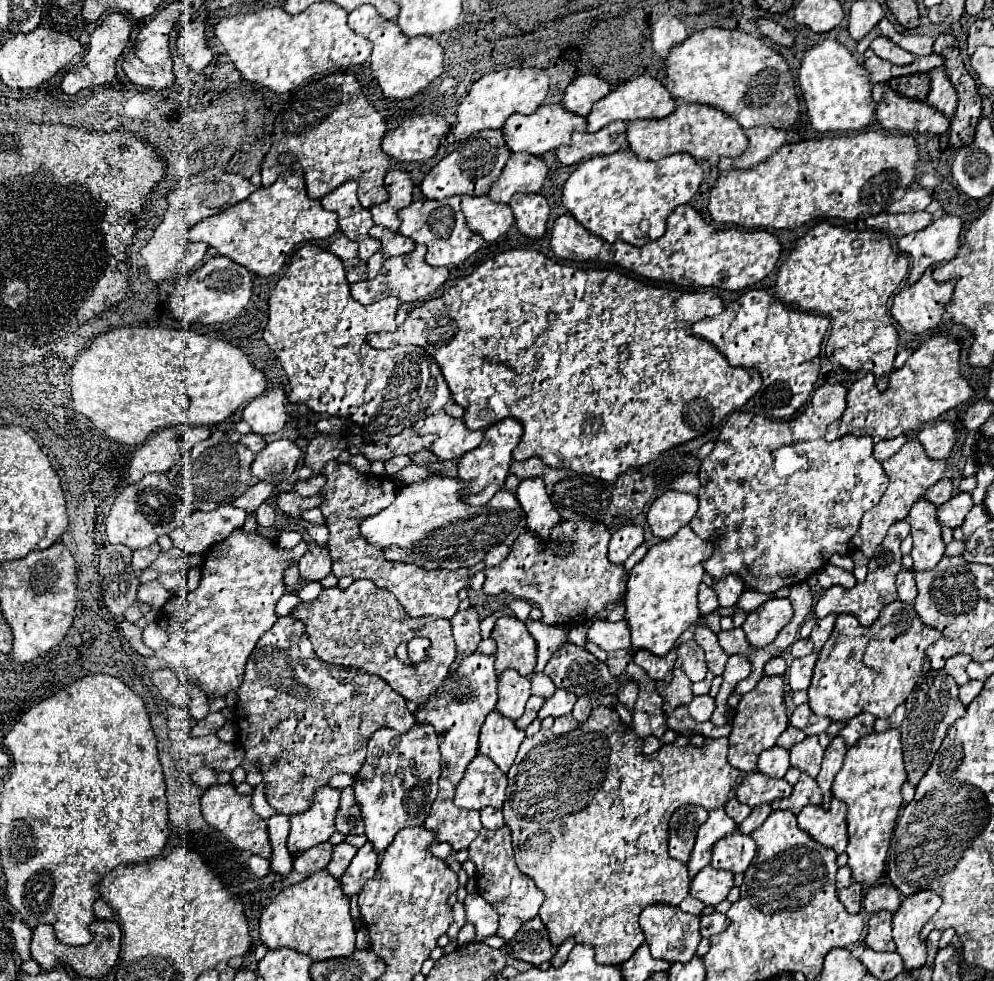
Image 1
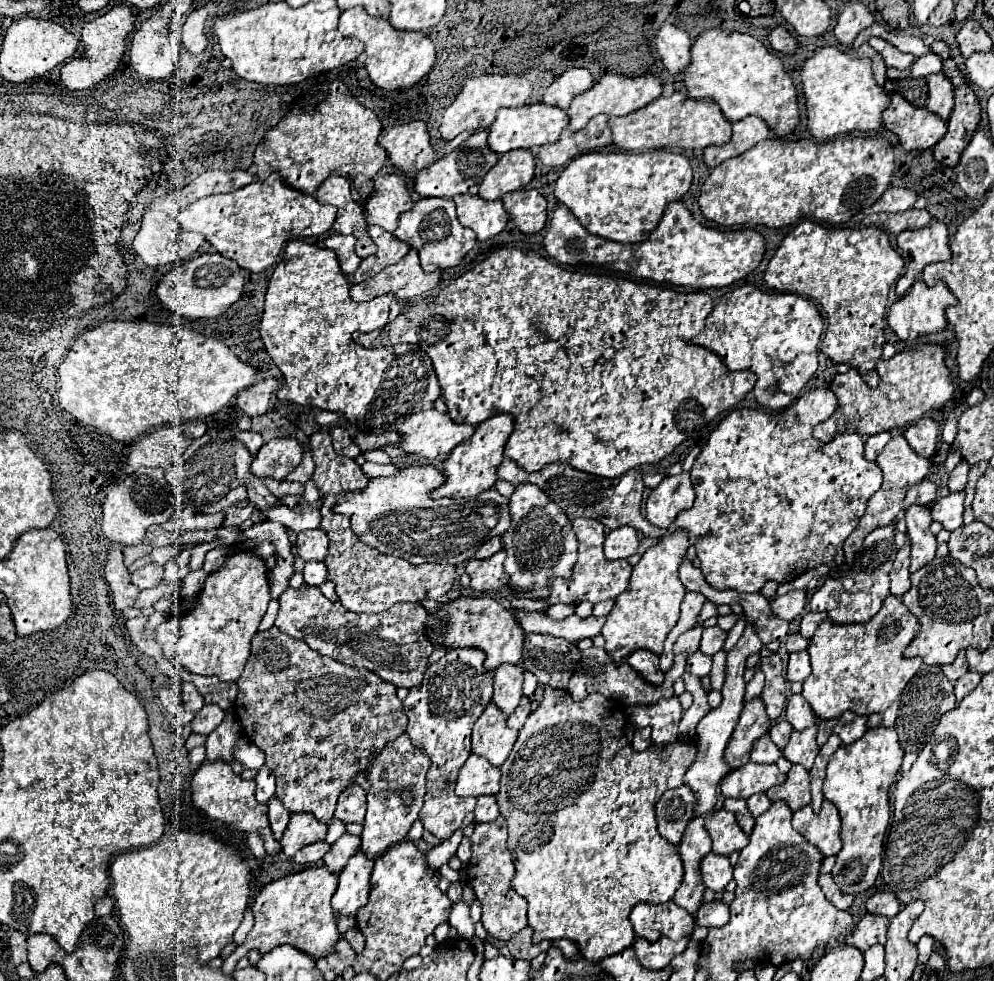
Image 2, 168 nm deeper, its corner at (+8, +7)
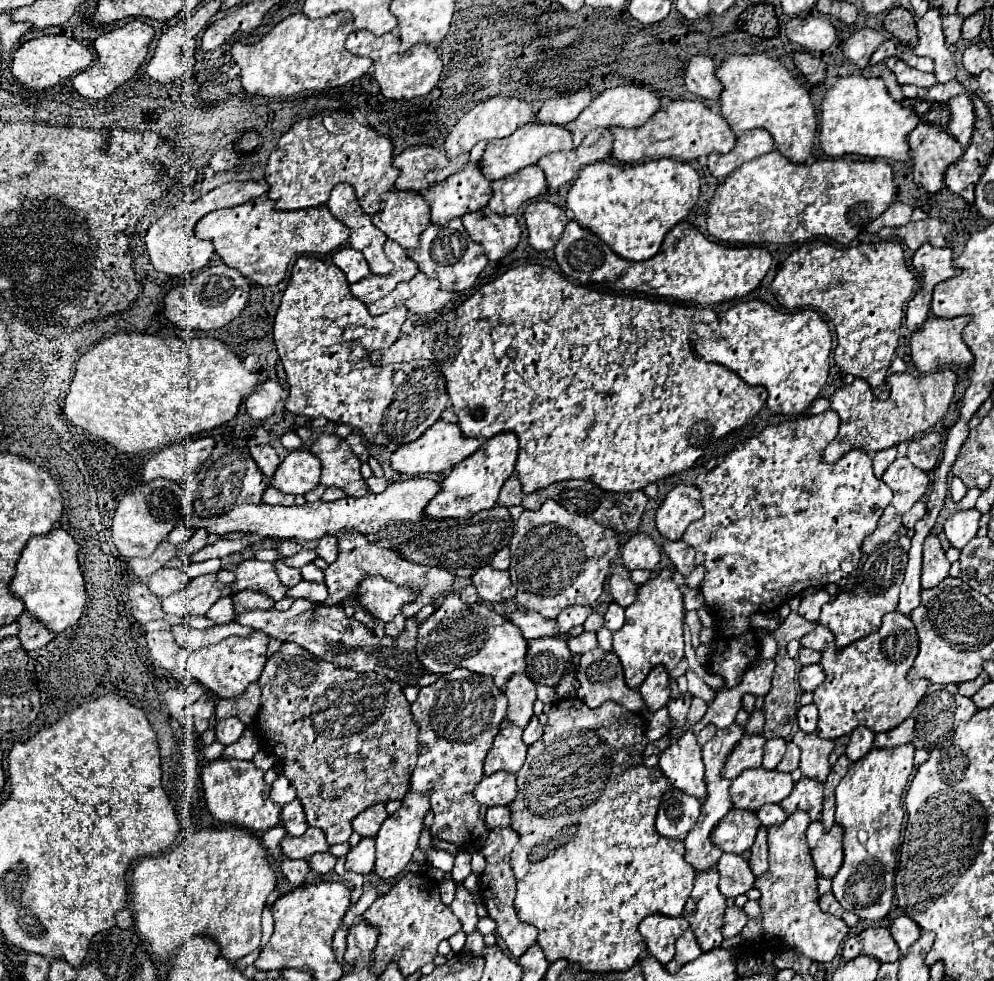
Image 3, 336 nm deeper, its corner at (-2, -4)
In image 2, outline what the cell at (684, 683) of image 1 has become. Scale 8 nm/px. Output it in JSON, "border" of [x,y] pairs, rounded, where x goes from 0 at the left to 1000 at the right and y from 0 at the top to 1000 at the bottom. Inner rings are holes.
{"border":[[[594,661],[586,665],[586,673],[577,685],[577,689],[573,691],[571,697],[571,705],[575,709],[577,716],[586,716],[592,707],[596,705],[604,705],[610,712],[618,712],[618,714],[630,714],[632,718],[658,718],[664,712],[676,712],[678,709],[678,695],[688,687],[688,679],[690,679],[690,671],[692,669],[680,669],[678,677],[674,679],[668,688],[668,695],[664,699],[658,699],[654,695],[650,695],[646,689],[642,689],[642,685],[638,681],[634,681],[634,677],[626,675],[626,677],[618,677],[618,673],[610,667],[610,663],[604,661]]]}

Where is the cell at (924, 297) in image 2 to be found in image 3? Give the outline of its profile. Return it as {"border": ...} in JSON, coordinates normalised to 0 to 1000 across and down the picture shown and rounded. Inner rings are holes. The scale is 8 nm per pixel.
{"border":[[[936,323],[930,333],[922,339],[918,339],[918,348],[915,348],[915,354],[918,354],[918,368],[922,372],[922,376],[926,380],[940,380],[944,376],[950,376],[954,372],[964,372],[968,376],[974,376],[978,374],[980,370],[980,362],[976,360],[974,352],[968,348],[968,335],[976,329],[974,323],[962,323],[962,325],[942,325],[942,323]]]}

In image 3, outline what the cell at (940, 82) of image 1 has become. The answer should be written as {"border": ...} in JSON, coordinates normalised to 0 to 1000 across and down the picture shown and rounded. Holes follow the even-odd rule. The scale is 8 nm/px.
{"border":[[[974,95],[964,97],[962,101],[958,101],[958,105],[954,105],[956,109],[956,127],[954,127],[954,136],[968,148],[968,152],[972,152],[976,148],[978,142],[978,134],[980,134],[980,107],[974,99]]]}

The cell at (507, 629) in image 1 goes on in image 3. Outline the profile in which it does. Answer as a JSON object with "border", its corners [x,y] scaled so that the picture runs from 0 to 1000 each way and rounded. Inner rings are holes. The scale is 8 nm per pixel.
{"border":[[[451,604],[445,617],[423,635],[419,666],[431,686],[447,688],[465,680],[475,686],[491,688],[497,692],[499,700],[507,700],[517,686],[527,686],[529,657],[523,641],[511,631],[483,615],[469,617],[461,604]]]}

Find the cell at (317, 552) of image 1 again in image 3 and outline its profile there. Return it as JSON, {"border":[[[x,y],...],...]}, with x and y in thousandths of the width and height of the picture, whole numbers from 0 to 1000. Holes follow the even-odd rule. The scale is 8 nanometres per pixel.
{"border":[[[326,545],[320,551],[320,566],[328,572],[328,574],[336,574],[340,568],[340,547],[336,545]]]}

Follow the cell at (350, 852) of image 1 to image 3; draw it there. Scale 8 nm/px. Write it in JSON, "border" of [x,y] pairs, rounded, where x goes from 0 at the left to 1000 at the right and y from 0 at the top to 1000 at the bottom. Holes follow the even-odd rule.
{"border":[[[364,853],[358,863],[352,865],[348,872],[348,886],[356,890],[372,890],[376,886],[376,855],[374,853]]]}

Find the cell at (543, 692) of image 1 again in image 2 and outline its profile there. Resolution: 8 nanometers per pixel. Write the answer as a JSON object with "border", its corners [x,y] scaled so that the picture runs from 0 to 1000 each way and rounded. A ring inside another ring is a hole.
{"border":[[[549,699],[547,714],[543,716],[541,724],[531,730],[529,738],[521,744],[521,754],[519,754],[513,771],[509,773],[509,777],[503,783],[505,795],[503,795],[503,807],[499,809],[503,830],[511,838],[511,864],[513,864],[513,871],[515,871],[515,877],[519,883],[519,893],[515,897],[515,903],[523,913],[527,913],[531,917],[531,942],[537,946],[535,958],[537,960],[563,958],[563,956],[577,958],[581,962],[586,975],[594,981],[602,981],[610,975],[616,975],[620,970],[634,966],[640,956],[634,936],[632,936],[638,922],[642,922],[642,919],[654,919],[654,922],[672,919],[678,913],[678,909],[682,907],[686,893],[688,893],[686,877],[682,873],[680,862],[676,862],[672,856],[666,856],[666,852],[660,846],[660,818],[664,815],[664,811],[670,805],[682,803],[688,799],[686,793],[688,793],[690,785],[694,783],[694,779],[698,777],[702,762],[694,754],[680,754],[676,758],[670,758],[668,762],[654,760],[648,767],[640,767],[630,752],[628,740],[630,740],[630,732],[628,732],[626,720],[622,716],[618,716],[606,707],[594,707],[590,714],[577,716],[569,703],[559,703],[555,699]]]}

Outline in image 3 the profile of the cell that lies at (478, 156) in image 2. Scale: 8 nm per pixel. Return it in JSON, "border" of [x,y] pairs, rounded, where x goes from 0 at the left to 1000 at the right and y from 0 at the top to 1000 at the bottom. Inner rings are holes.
{"border":[[[471,166],[471,170],[459,178],[453,178],[451,182],[439,187],[427,199],[435,213],[435,227],[443,231],[447,231],[457,221],[467,221],[469,217],[489,211],[493,201],[493,185],[477,166]]]}

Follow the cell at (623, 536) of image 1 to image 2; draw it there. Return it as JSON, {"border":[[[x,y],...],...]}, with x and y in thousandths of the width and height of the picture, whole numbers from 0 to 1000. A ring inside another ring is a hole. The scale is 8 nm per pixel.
{"border":[[[634,536],[616,540],[608,550],[608,565],[614,571],[632,569],[632,567],[640,565],[640,559],[642,559],[642,544]]]}

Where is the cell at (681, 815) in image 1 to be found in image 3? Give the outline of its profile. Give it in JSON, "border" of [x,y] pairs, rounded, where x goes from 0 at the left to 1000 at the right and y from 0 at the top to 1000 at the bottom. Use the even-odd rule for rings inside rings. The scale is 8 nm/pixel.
{"border":[[[674,802],[664,817],[660,845],[674,855],[688,855],[704,831],[704,817]],[[678,804],[678,806],[676,806]]]}

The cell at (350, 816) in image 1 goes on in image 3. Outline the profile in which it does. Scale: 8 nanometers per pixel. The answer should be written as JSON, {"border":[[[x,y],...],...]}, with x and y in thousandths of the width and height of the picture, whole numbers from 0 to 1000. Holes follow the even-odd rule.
{"border":[[[374,821],[368,827],[364,827],[362,831],[358,831],[358,835],[354,837],[354,845],[358,849],[362,849],[364,853],[378,853],[382,841],[388,837],[390,829],[386,821]]]}

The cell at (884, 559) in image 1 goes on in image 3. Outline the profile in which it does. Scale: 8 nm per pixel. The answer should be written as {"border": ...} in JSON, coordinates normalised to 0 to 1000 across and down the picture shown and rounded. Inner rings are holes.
{"border":[[[887,554],[867,574],[867,578],[861,586],[859,600],[851,602],[851,604],[845,604],[841,611],[833,613],[827,619],[823,635],[837,643],[837,647],[841,649],[841,660],[843,662],[849,662],[851,657],[855,657],[855,655],[859,655],[867,649],[873,649],[875,645],[879,645],[885,639],[887,629],[891,625],[901,623],[903,602],[905,602],[905,596],[907,596],[911,574],[913,574],[913,568],[911,568],[911,562],[907,558],[903,558],[901,554]]]}

